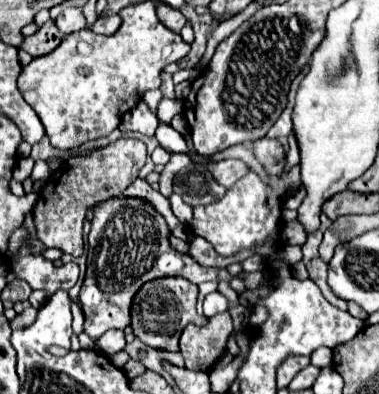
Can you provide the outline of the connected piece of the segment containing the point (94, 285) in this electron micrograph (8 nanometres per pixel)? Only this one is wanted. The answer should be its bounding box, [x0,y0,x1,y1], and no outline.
[78,197,219,341]

